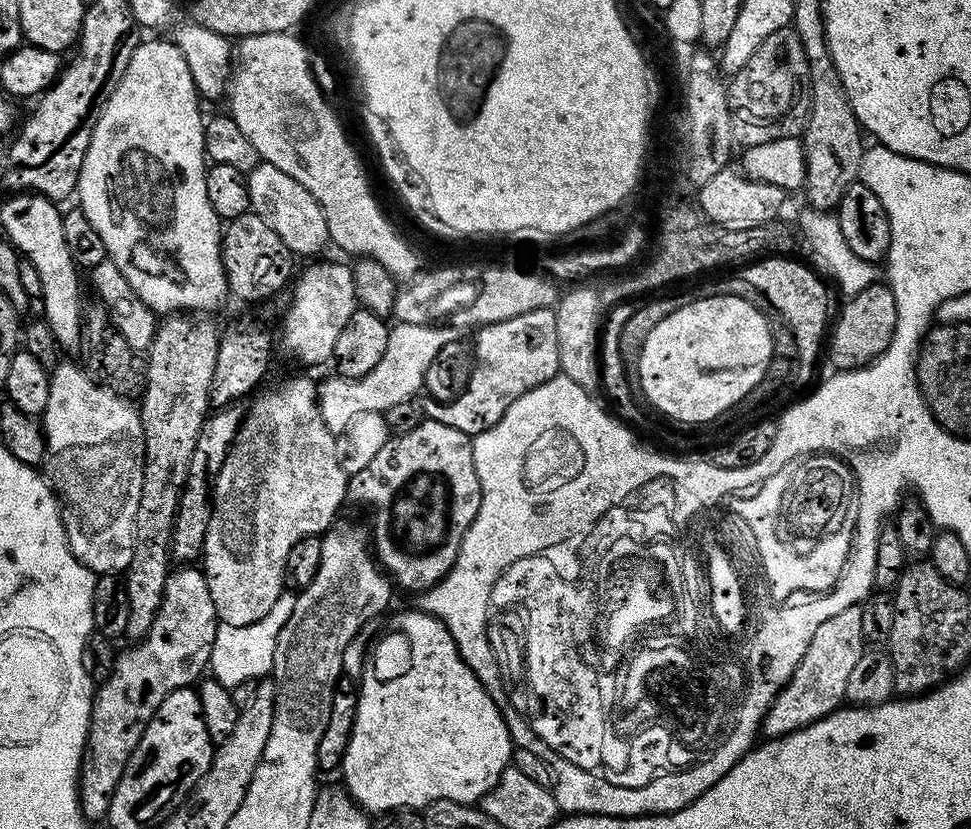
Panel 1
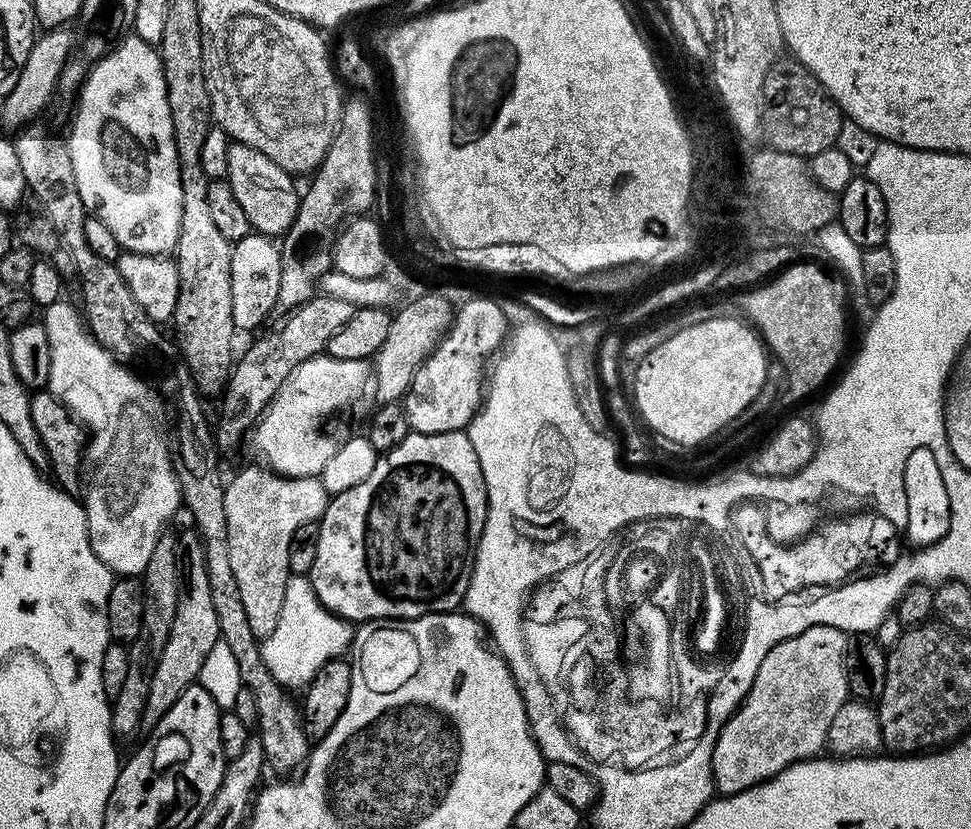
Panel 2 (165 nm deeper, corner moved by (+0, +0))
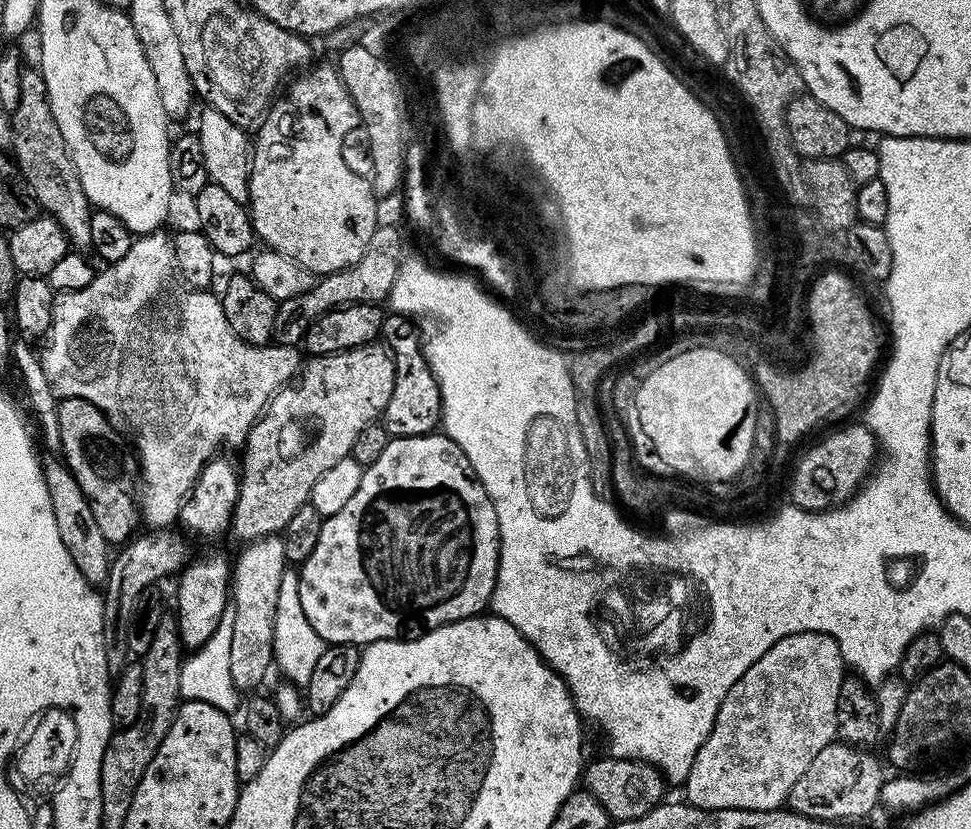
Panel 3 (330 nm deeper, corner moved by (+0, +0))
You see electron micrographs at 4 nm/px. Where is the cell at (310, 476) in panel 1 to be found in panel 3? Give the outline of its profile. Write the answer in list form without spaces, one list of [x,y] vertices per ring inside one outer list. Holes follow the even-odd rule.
[[[279,535],[264,536],[261,540],[245,543],[241,548],[244,549],[240,557],[234,560],[230,572],[230,604],[233,609],[236,607],[236,617],[232,620],[232,632],[228,640],[230,678],[237,690],[248,694],[259,689],[256,687],[267,678],[268,671],[274,668],[276,603],[286,561]]]

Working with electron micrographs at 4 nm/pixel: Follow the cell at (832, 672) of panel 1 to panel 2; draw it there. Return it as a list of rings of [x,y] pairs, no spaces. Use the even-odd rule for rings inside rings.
[[[815,624],[786,642],[778,642],[755,674],[754,683],[736,712],[720,728],[712,755],[714,788],[721,796],[733,796],[762,781],[774,778],[786,766],[819,757],[828,743],[830,721],[850,698],[844,655],[848,636],[834,626]]]

